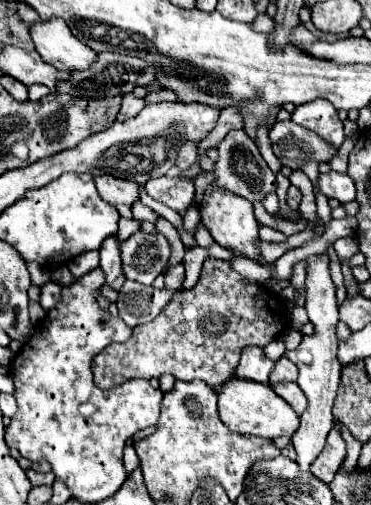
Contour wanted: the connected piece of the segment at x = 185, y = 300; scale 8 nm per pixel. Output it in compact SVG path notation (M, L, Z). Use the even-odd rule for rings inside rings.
M208 258L202 266L202 274L198 284L192 290L182 290L174 294L174 300L166 304L166 308L146 324L134 328L132 336L122 344L110 344L94 358L94 384L102 390L114 388L132 378L160 378L162 374L172 374L178 380L202 380L210 388L222 388L222 384L234 374L240 354L246 346L264 348L268 342L276 338L276 334L284 334L290 326L290 314L286 310L286 302L282 302L275 294L270 294L260 284L250 284L242 278L228 260Z

